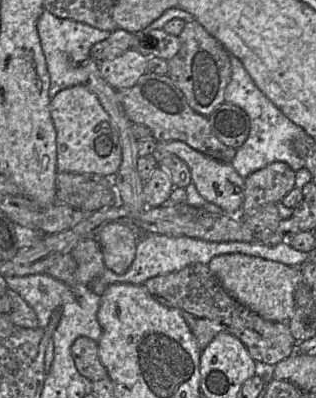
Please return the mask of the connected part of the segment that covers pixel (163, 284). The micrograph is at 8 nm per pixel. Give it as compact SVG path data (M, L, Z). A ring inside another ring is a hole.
M193 263L182 270L166 275L159 275L146 280L143 284L150 295L160 304L179 310L186 324L196 339L202 351L212 339L221 332L227 332L237 337L246 347L254 361L275 365L295 352L295 343L288 322L269 321L251 311L231 297L223 288L219 280L211 273L208 264Z

